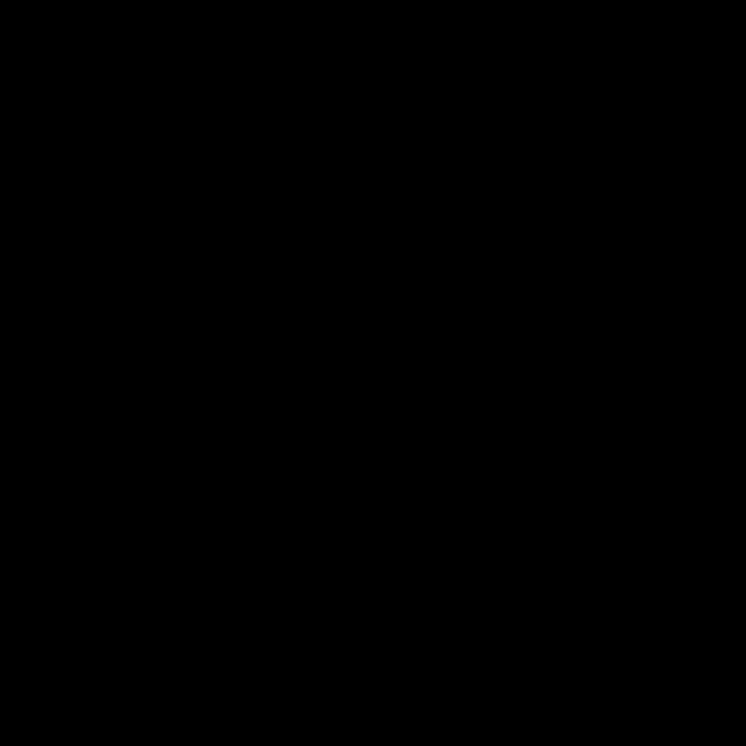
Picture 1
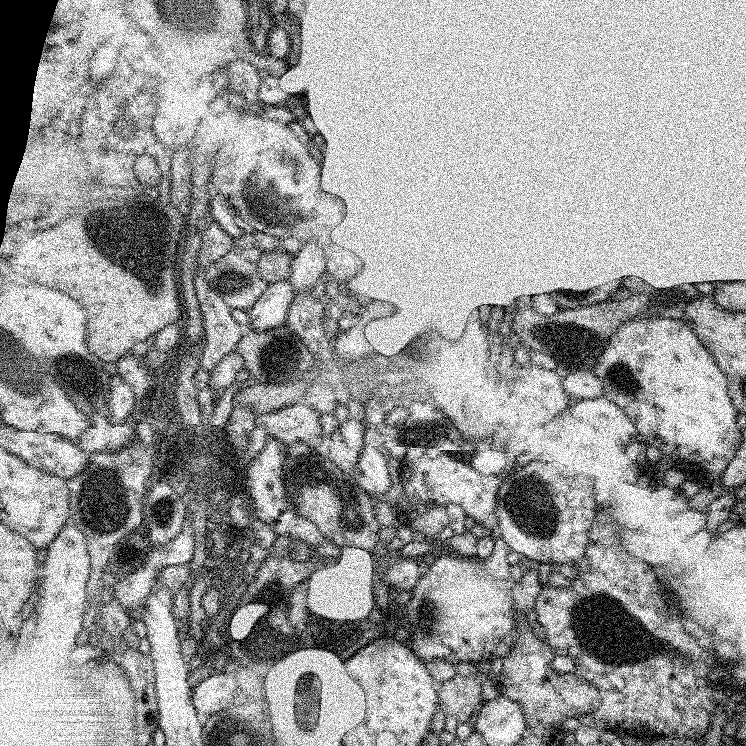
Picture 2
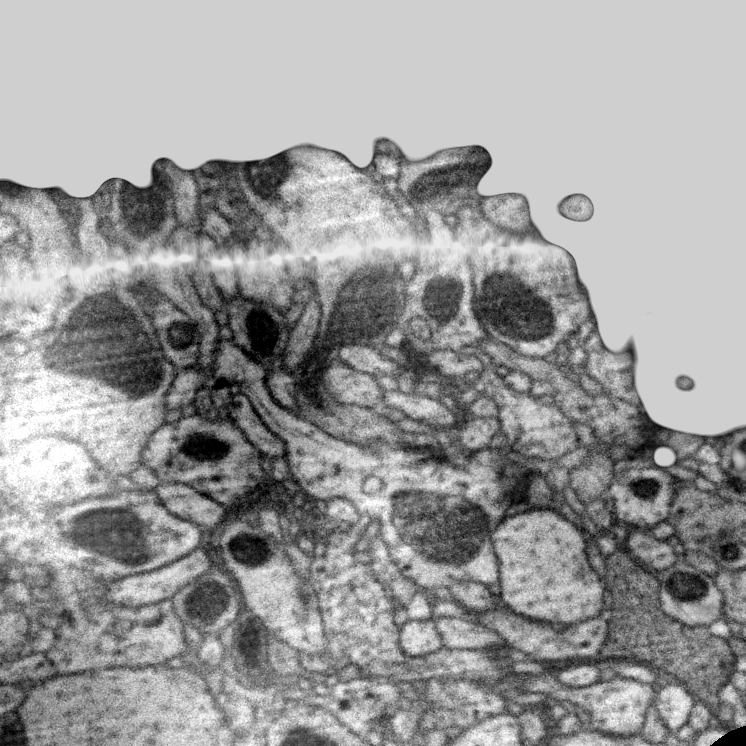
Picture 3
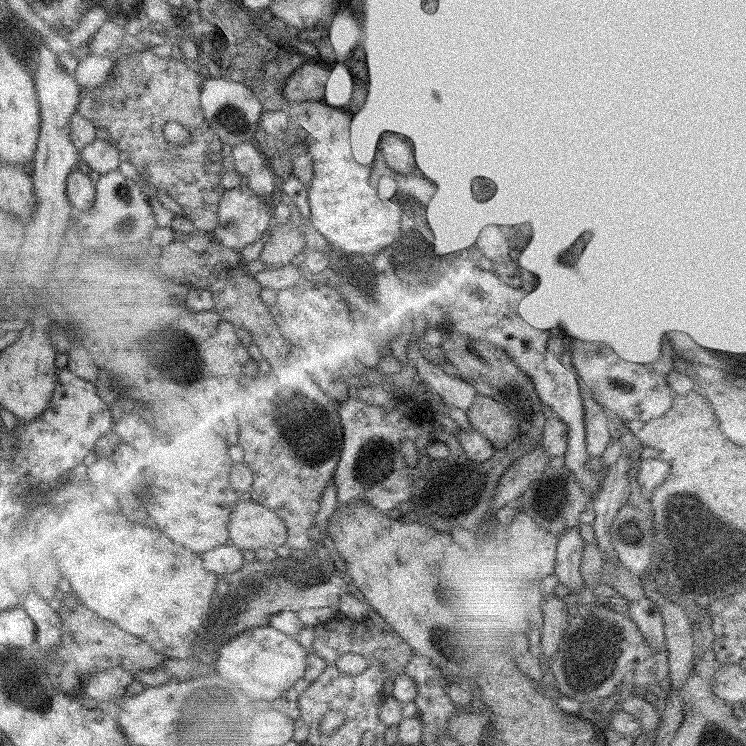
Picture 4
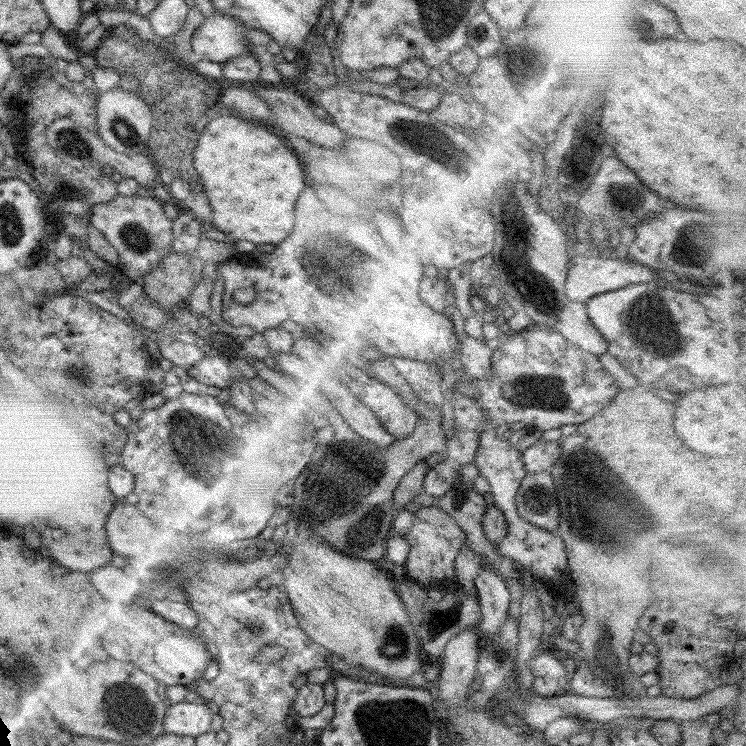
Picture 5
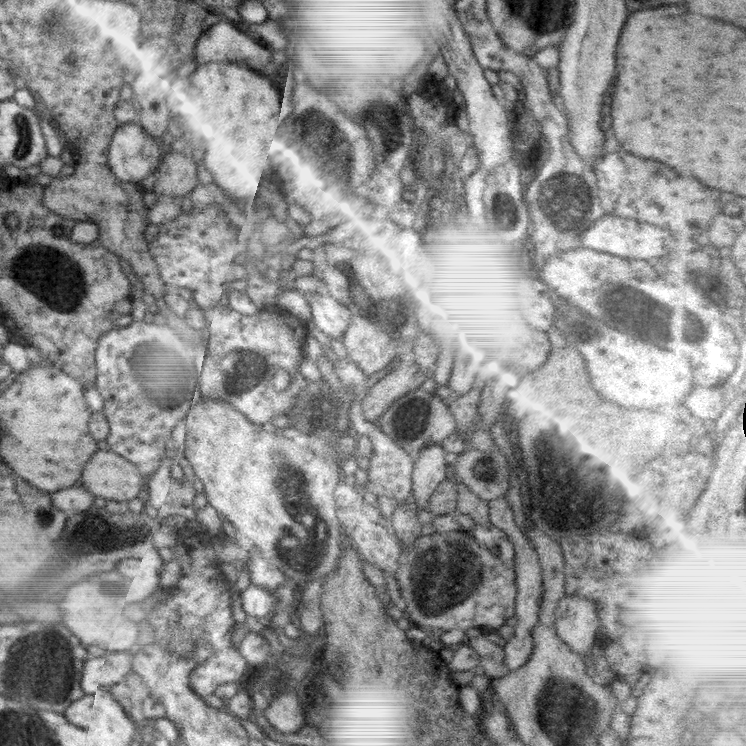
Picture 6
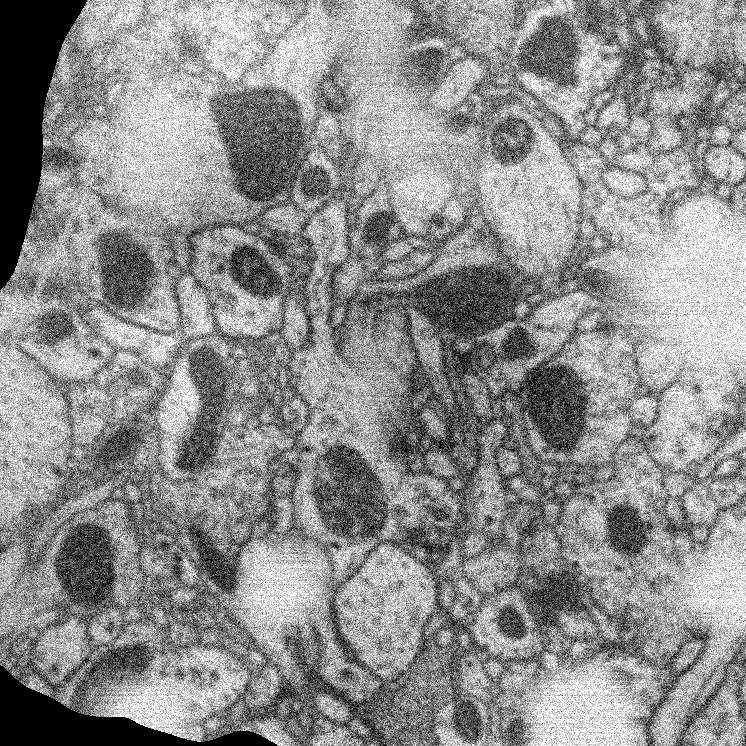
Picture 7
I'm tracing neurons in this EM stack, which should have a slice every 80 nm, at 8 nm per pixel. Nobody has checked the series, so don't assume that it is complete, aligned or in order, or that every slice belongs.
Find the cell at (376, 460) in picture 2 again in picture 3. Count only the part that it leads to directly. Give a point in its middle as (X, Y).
(419, 407)

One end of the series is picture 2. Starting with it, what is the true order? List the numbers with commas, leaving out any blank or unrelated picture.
2, 6, 4, 3, 7, 5

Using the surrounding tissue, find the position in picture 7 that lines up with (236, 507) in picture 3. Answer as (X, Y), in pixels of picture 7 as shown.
(224, 335)

